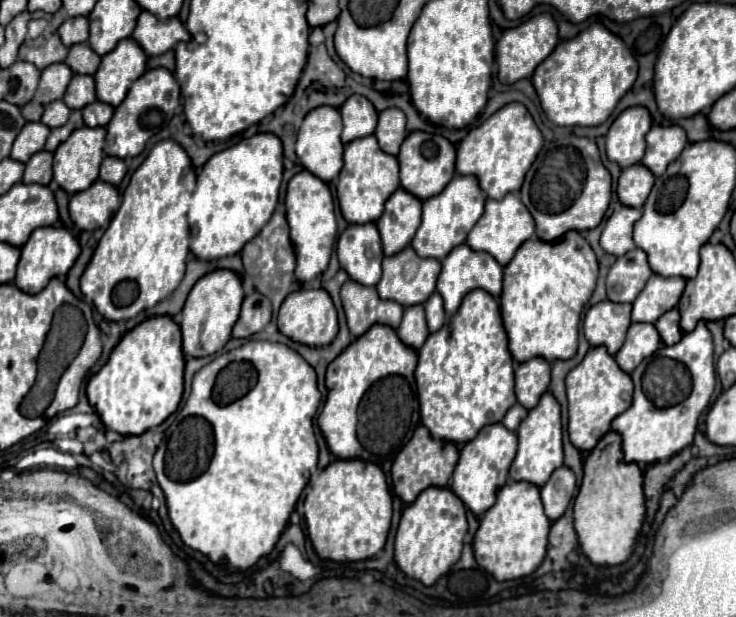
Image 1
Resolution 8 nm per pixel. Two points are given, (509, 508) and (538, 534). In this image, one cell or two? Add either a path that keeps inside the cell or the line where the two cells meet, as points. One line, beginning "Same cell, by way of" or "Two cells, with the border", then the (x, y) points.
Same cell, by way of (514, 513), (516, 523)

